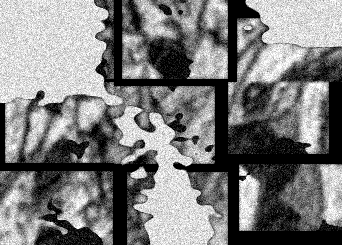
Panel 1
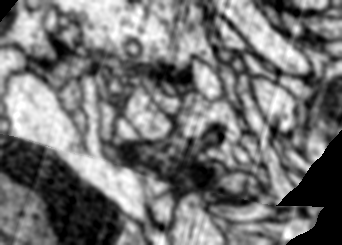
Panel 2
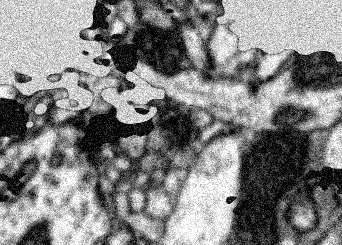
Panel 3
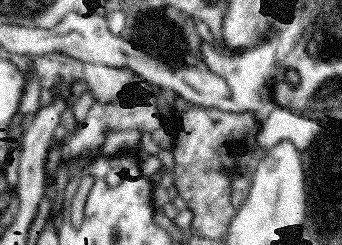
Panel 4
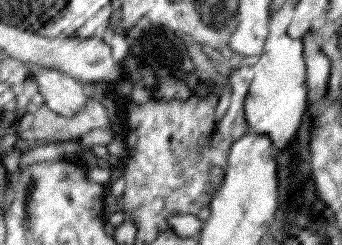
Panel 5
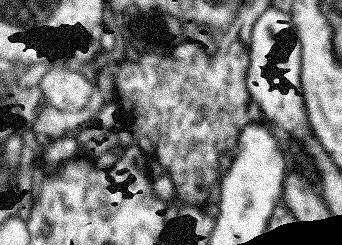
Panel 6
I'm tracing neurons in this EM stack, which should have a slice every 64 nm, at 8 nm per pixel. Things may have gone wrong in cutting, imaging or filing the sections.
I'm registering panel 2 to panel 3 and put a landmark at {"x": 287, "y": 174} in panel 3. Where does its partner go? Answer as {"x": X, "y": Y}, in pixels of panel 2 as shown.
{"x": 71, "y": 223}

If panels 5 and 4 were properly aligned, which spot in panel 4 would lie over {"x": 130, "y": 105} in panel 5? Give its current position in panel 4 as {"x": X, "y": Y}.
{"x": 172, "y": 98}

